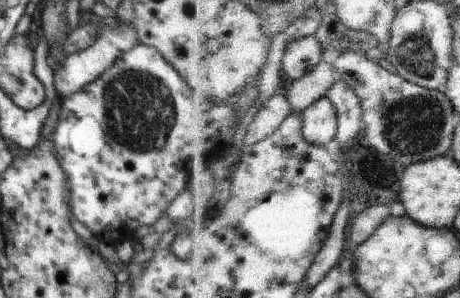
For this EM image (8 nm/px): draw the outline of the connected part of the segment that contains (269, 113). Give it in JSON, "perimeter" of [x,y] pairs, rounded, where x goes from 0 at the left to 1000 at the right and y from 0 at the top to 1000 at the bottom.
{"perimeter":[[[622,312],[591,322],[570,356],[530,466],[530,493],[548,490],[591,456],[637,379],[637,356]]]}

